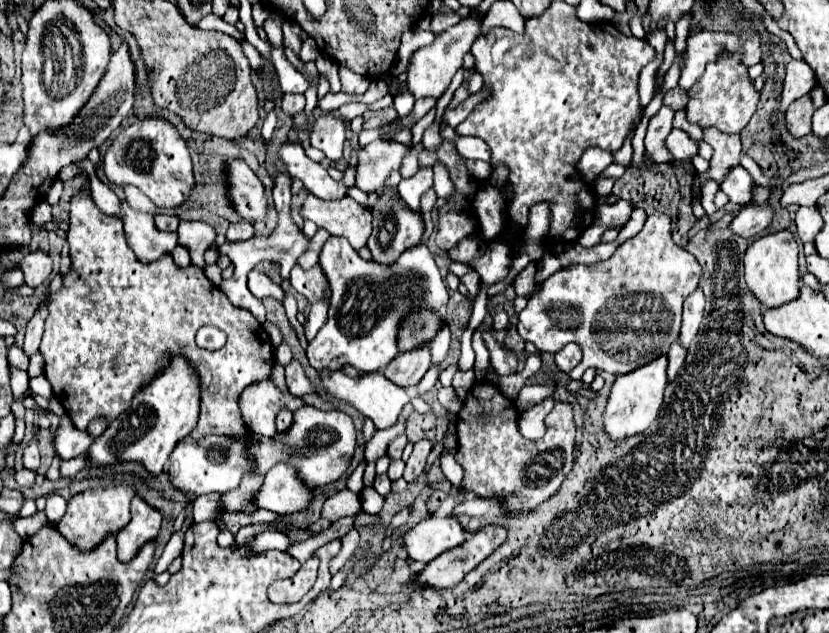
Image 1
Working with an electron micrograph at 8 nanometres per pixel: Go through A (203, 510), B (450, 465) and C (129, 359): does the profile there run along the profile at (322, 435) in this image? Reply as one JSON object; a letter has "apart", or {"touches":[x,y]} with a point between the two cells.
{"A":{"touches":[205,494]},"B":"apart","C":{"touches":[221,435]}}

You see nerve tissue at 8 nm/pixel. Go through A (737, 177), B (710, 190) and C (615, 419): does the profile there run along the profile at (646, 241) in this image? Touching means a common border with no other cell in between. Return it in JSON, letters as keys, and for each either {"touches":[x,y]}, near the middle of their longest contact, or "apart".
{"A":"apart","B":"apart","C":{"touches":[642,365]}}

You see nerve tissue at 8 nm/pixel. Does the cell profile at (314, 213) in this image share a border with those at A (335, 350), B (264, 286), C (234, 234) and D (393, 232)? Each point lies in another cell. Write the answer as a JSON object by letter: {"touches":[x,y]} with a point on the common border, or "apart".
{"A":{"touches":[346,240]},"B":"apart","C":"apart","D":{"touches":[372,226]}}

